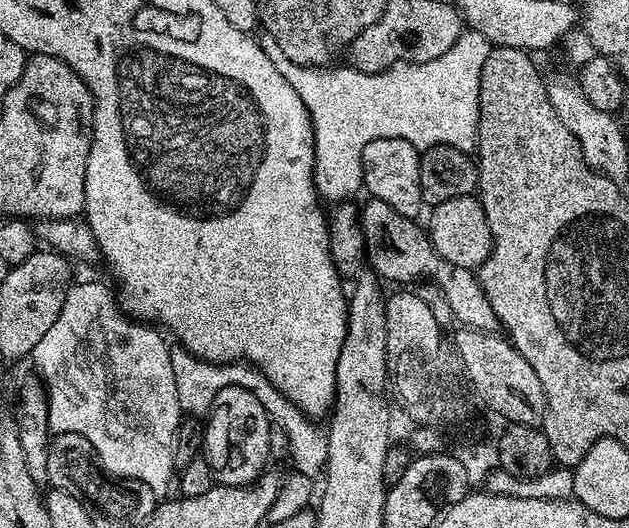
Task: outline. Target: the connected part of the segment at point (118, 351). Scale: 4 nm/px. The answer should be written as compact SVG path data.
M74 282L59 317L55 317L55 325L47 329L31 356L31 363L37 366L45 389L50 432L53 435L79 433L79 437L87 437L98 463L110 475L143 481L157 497L164 496L169 482L172 479L174 482L173 442L183 421L171 370L171 347L165 344L164 338L166 336L156 326L126 315L115 300L114 292L112 295L103 284Z

